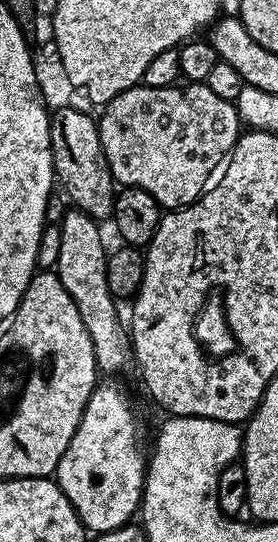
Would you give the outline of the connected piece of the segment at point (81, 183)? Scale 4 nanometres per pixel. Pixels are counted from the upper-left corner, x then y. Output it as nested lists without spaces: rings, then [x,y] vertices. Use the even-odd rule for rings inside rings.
[[[61,106],[51,118],[49,139],[51,140],[51,156],[53,157],[53,173],[56,181],[65,189],[76,209],[82,210],[87,216],[98,220],[109,220],[113,217],[113,200],[115,183],[107,156],[103,152],[103,144],[97,131],[98,119],[84,114],[77,106]]]

